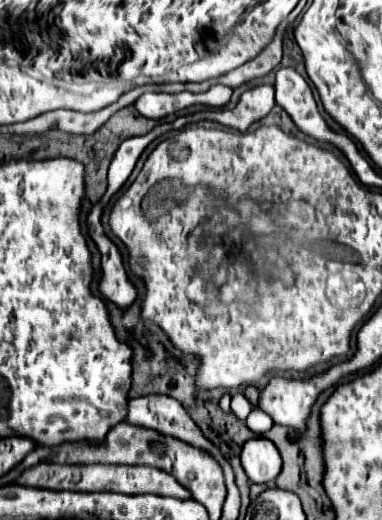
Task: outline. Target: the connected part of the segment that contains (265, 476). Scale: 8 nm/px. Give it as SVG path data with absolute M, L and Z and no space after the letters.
M250 439L242 447L242 467L252 483L270 483L278 477L282 457L270 439Z

